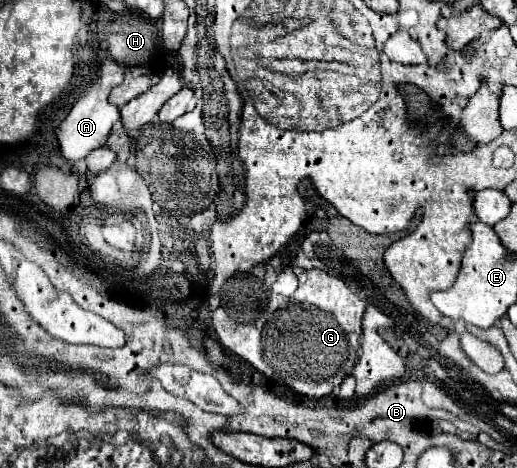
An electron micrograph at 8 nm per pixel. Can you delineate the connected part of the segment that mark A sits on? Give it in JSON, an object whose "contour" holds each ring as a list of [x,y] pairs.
{"contour":[[[101,79],[93,89],[89,89],[87,95],[73,105],[73,109],[69,111],[69,115],[59,125],[57,139],[59,139],[61,155],[67,161],[85,159],[93,149],[103,147],[107,143],[107,135],[109,135],[111,127],[119,121],[119,117],[121,117],[119,109],[107,101],[107,95],[109,95],[109,85],[107,83],[109,83],[109,79],[105,79],[105,81]]]}

